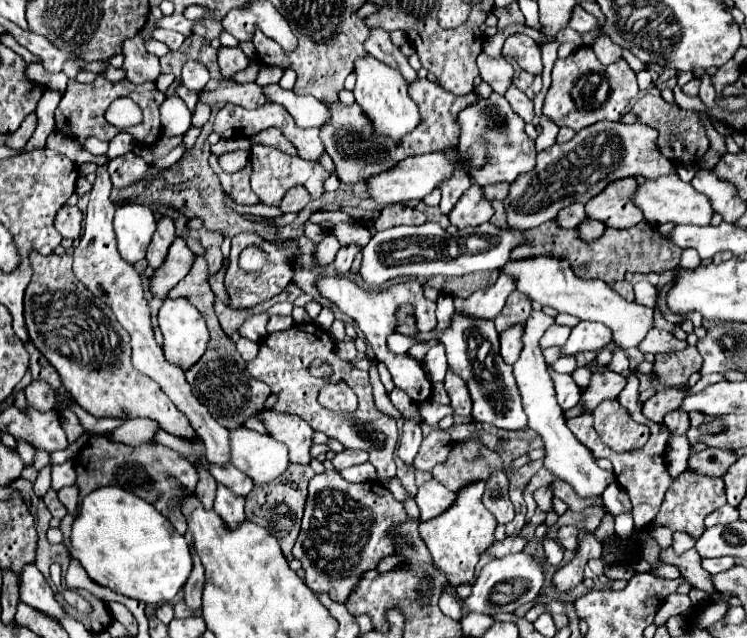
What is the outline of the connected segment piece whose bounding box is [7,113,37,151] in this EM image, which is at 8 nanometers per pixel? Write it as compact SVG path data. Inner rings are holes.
M31 113L29 117L25 117L25 121L23 121L21 127L17 129L17 133L9 135L9 139L7 139L7 147L15 149L15 151L21 151L21 149L25 147L25 143L29 141L29 137L33 135L35 127L37 127L37 115Z

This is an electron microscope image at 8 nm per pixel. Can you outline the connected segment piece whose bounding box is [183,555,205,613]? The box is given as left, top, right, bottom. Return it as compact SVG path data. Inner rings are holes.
M193 555L193 573L189 577L189 581L185 583L183 591L185 591L185 603L187 603L187 609L197 613L201 609L201 593L203 593L203 585L205 585L205 575L203 575L203 565L199 561L197 555Z

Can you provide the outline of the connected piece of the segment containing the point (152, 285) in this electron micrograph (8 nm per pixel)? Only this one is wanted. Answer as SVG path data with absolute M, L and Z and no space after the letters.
M175 237L173 245L169 247L169 253L161 267L153 271L153 275L147 279L149 281L149 291L157 299L165 299L167 293L189 273L193 265L193 251L187 247L185 239Z

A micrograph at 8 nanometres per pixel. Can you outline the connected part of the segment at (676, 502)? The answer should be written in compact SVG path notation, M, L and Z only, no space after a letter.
M691 469L683 471L683 473L673 481L669 493L665 493L665 501L663 501L659 513L657 513L655 519L645 527L645 531L643 531L643 529L637 531L637 537L635 537L635 539L625 539L625 541L621 541L623 545L627 545L627 549L621 549L621 555L625 557L625 559L621 559L621 563L623 563L623 565L633 565L635 561L641 559L641 545L643 545L643 543L641 543L639 535L647 535L647 533L651 533L655 527L667 527L667 529L671 529L671 531L685 531L685 533L691 535L693 539L699 539L699 537L703 535L703 531L705 531L705 523L703 523L705 517L707 517L711 511L723 507L725 503L727 503L727 499L725 499L725 487L723 487L723 479L721 479L721 477L703 475L703 473L697 473L697 471L691 471Z

